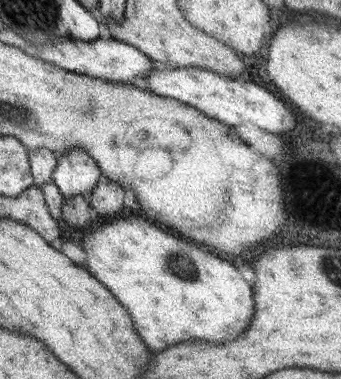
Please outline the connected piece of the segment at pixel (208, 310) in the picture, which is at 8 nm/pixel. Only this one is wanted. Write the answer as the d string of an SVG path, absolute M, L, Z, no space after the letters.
M140 217L106 220L88 231L80 243L86 251L84 267L128 309L136 333L150 351L192 339L232 341L252 319L252 287L232 263Z

